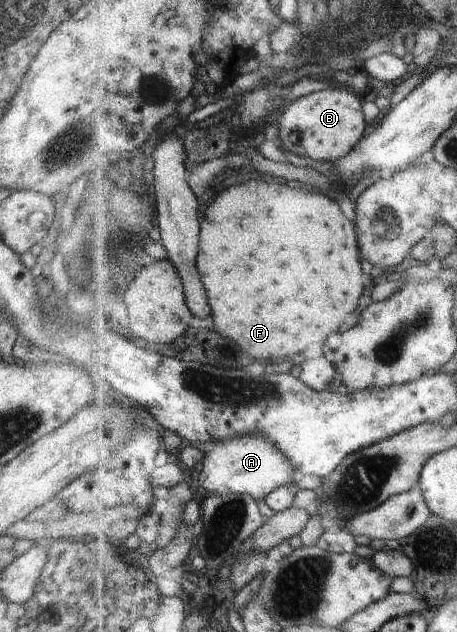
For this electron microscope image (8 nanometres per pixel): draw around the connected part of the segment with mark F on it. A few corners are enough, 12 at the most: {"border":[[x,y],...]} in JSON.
{"border":[[253,180],[202,224],[217,330],[327,344],[365,294],[329,196]]}

